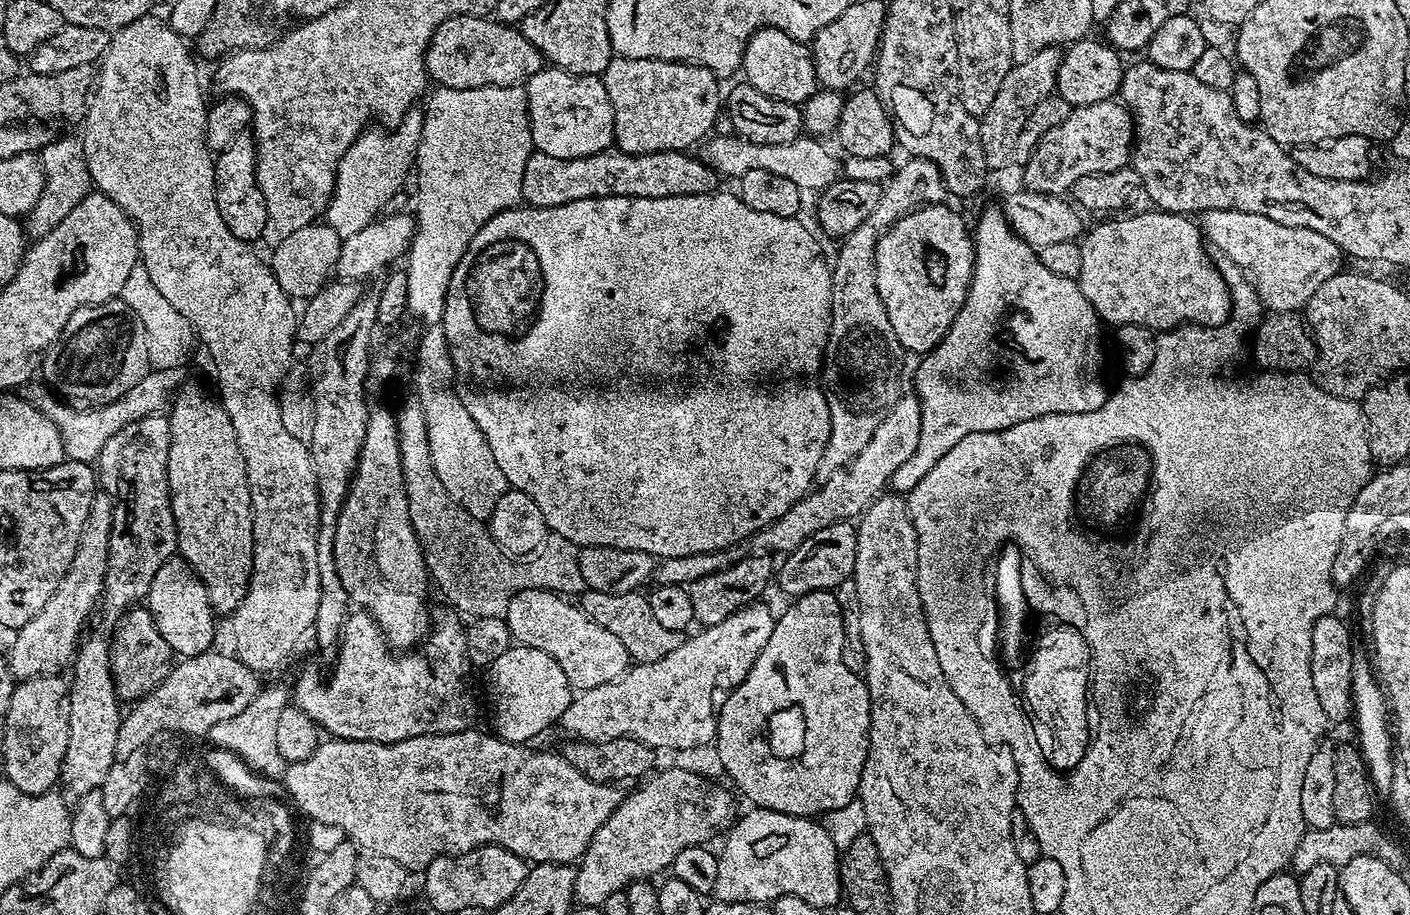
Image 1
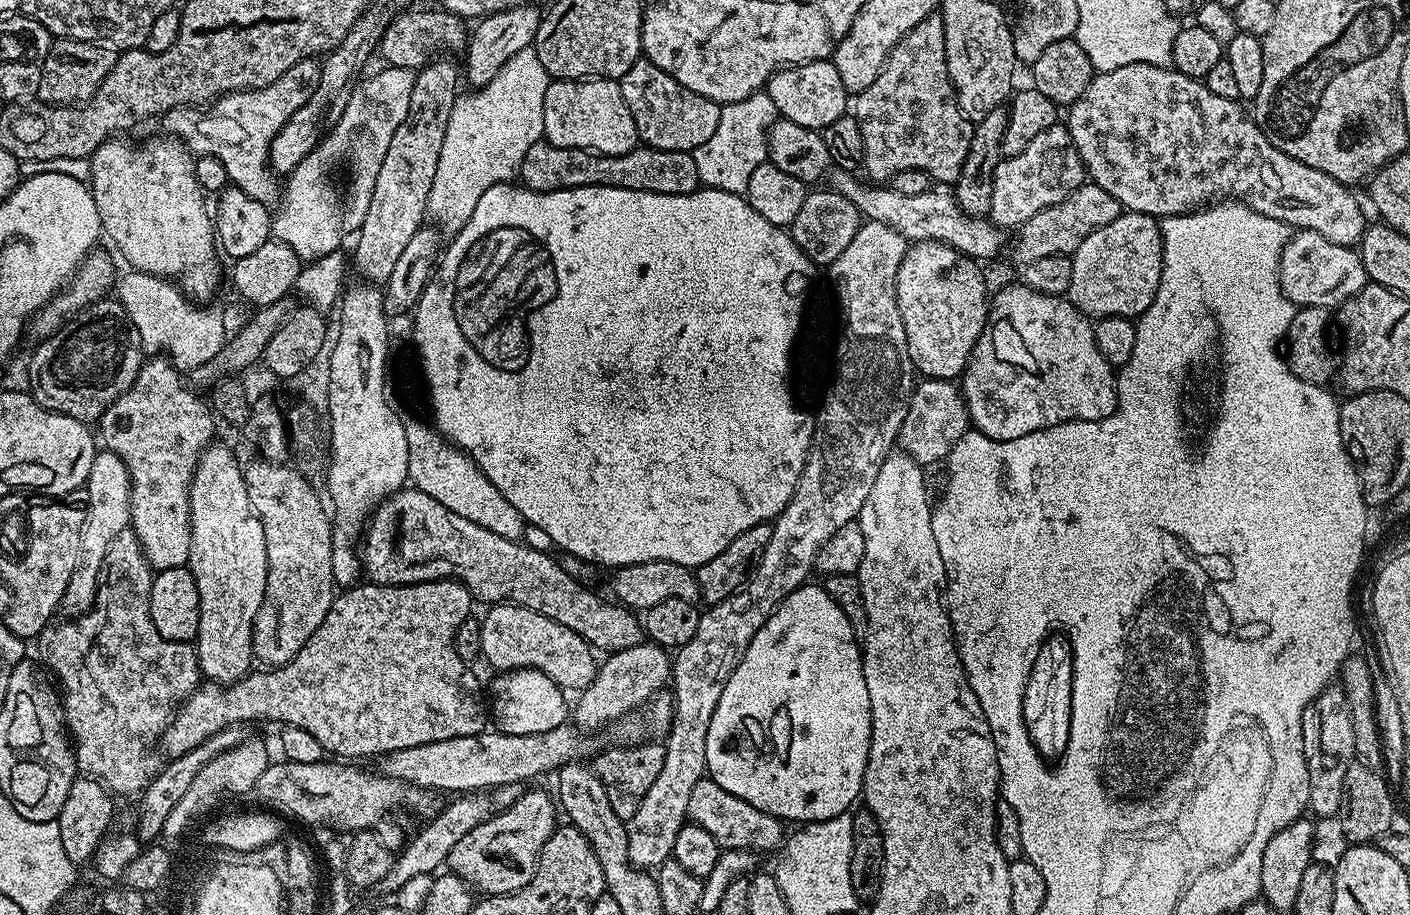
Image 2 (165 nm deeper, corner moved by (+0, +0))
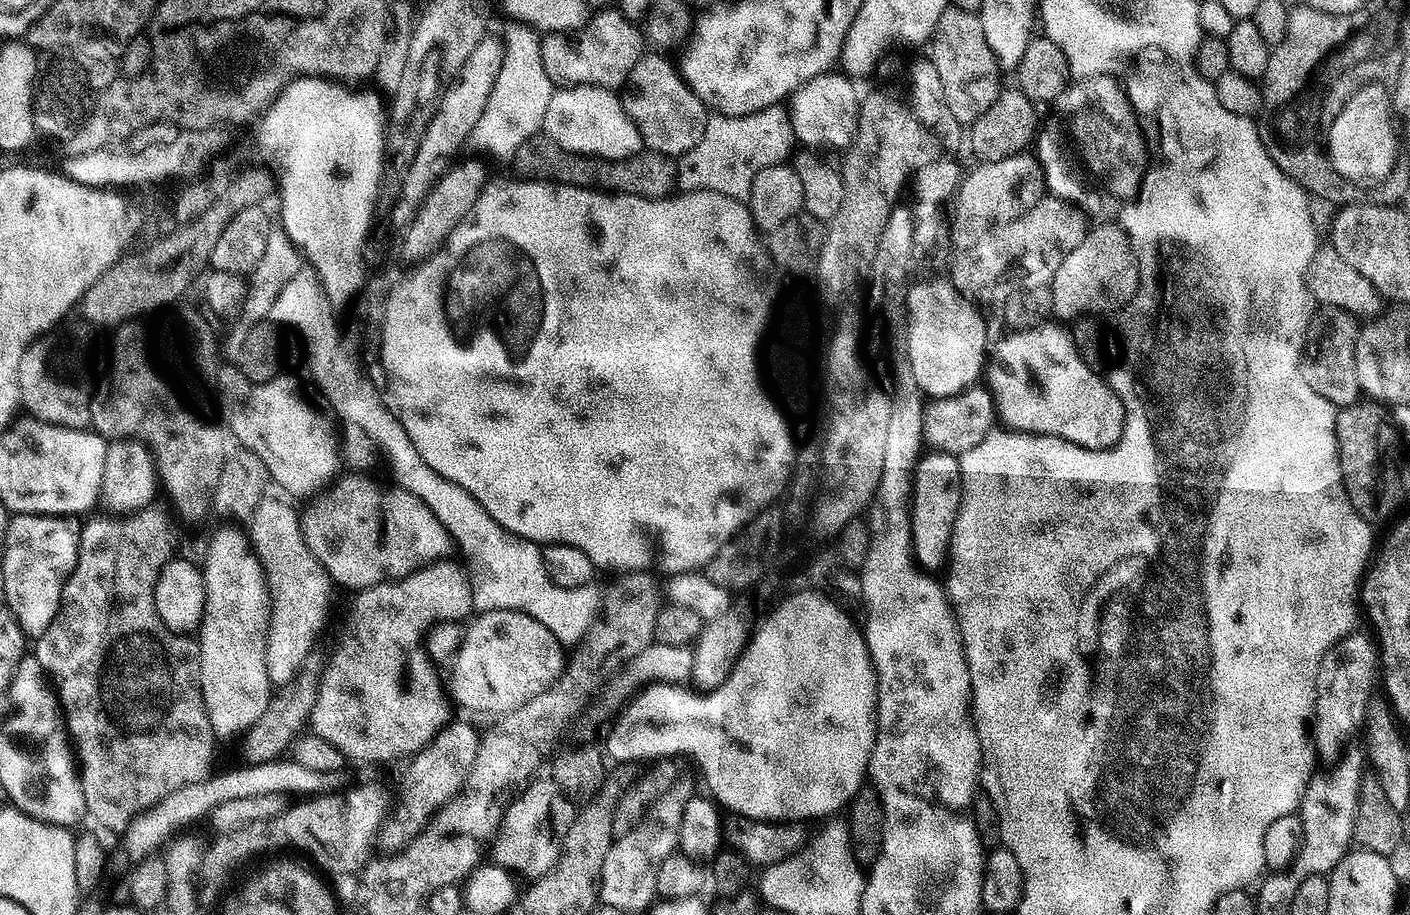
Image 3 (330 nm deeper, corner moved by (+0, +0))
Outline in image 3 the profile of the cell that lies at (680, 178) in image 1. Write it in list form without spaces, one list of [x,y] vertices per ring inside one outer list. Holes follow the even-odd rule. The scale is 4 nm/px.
[[[537,134],[518,146],[510,161],[516,167],[515,175],[522,180],[547,180],[549,184],[573,184],[579,188],[598,188],[606,192],[625,192],[635,196],[649,196],[659,200],[677,191],[677,165],[673,157],[641,150],[628,160],[599,160],[596,156],[583,156],[567,152],[548,136]]]

